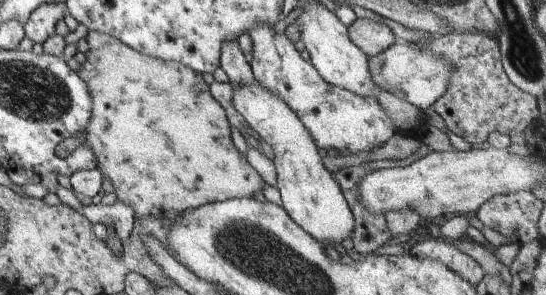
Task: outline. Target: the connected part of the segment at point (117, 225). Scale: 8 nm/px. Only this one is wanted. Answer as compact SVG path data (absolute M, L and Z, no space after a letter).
M116 200L112 206L104 204L80 206L77 211L82 214L90 223L101 223L110 228L111 232L116 232L121 242L128 239L135 224L135 211L131 205Z

